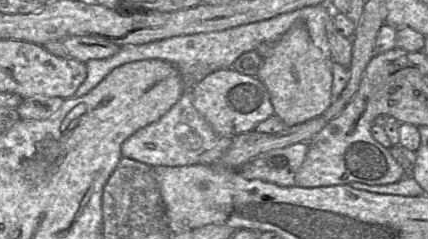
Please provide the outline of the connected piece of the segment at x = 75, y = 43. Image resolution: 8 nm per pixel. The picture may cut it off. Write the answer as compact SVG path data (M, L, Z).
M70 36L61 41L68 57L82 63L105 59L116 54L120 46L99 37Z

